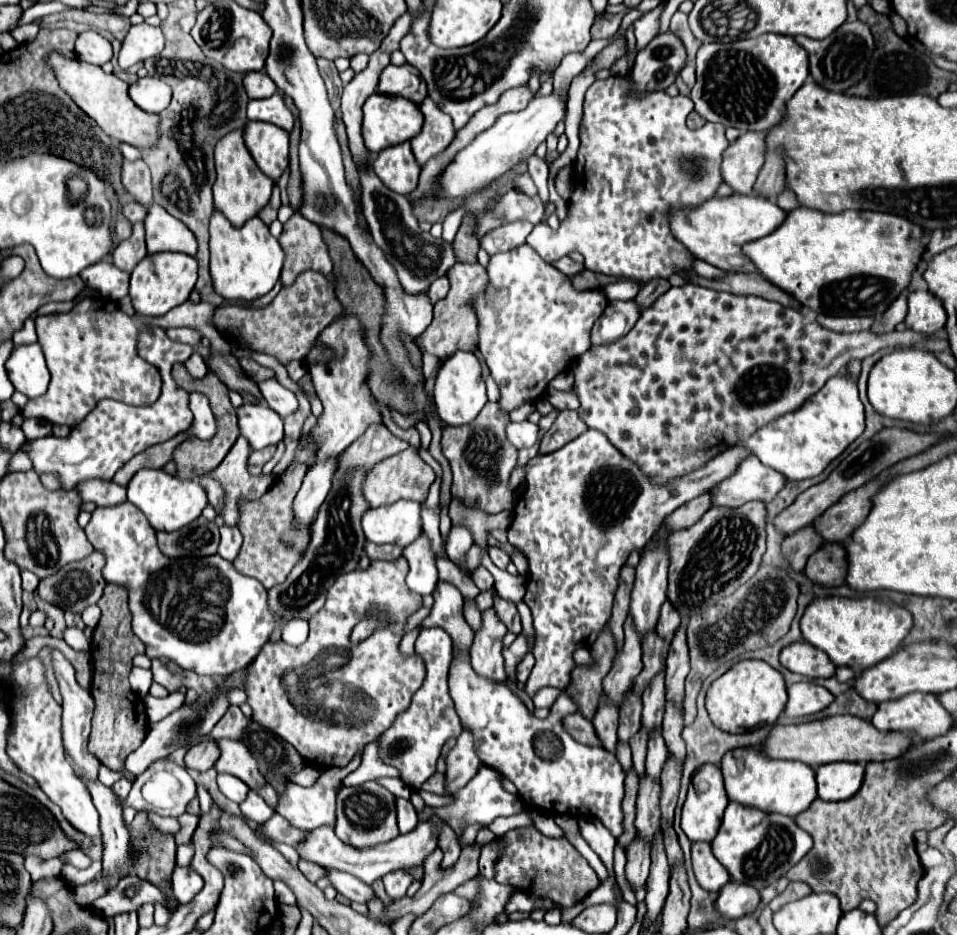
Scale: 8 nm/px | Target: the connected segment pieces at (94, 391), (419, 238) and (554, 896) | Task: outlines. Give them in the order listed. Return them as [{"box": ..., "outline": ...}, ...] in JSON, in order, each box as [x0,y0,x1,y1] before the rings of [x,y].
[{"box":[22,296,230,428],"outline":[[[96,296],[96,298],[84,298],[66,314],[38,316],[36,318],[38,344],[42,346],[42,352],[46,356],[52,380],[48,392],[40,398],[30,400],[28,406],[22,410],[24,418],[42,418],[52,424],[64,424],[68,428],[74,428],[104,398],[136,406],[154,404],[160,396],[162,378],[156,366],[148,364],[138,356],[140,330],[144,326],[146,328],[186,326],[198,330],[200,336],[210,338],[212,348],[230,352],[230,344],[222,340],[212,326],[210,318],[214,316],[214,310],[216,308],[212,304],[186,300],[172,312],[158,318],[146,318],[140,314],[128,316],[118,308],[116,302]]]},{"box":[358,166,456,294],"outline":[[[360,166],[358,170],[360,170],[362,214],[368,222],[368,228],[372,230],[372,238],[376,238],[376,244],[388,254],[388,260],[396,264],[400,282],[404,282],[404,290],[414,294],[428,290],[428,286],[436,278],[444,276],[456,264],[456,252],[452,242],[434,238],[430,232],[422,232],[418,220],[408,212],[410,208],[408,198],[388,190],[370,166]]]},{"box":[496,826,600,908],"outline":[[[534,826],[510,830],[506,836],[506,850],[496,864],[496,882],[510,884],[528,896],[548,898],[562,908],[582,902],[600,884],[596,872],[566,838],[548,838]]]}]

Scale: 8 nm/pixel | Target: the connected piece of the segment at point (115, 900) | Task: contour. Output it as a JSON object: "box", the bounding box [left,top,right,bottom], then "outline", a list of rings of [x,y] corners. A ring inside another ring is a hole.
{"box":[92,874,166,918],"outline":[[[130,874],[122,878],[112,890],[92,904],[92,910],[102,918],[114,918],[124,912],[132,912],[142,904],[160,902],[166,904],[166,896],[152,884]]]}

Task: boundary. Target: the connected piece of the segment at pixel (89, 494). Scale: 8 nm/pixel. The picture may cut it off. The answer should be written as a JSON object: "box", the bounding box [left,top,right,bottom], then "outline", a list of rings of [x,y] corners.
{"box":[76,478,126,506],"outline":[[[90,478],[76,486],[82,502],[94,502],[96,506],[114,506],[126,500],[126,488],[108,480]]]}

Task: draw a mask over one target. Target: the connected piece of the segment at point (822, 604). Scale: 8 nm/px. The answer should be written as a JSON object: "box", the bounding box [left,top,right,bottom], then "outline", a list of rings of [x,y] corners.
{"box":[800,598,912,670],"outline":[[[820,598],[806,608],[800,628],[804,640],[826,652],[836,666],[866,670],[898,652],[902,640],[912,630],[912,614],[890,600],[878,602],[874,598]]]}

